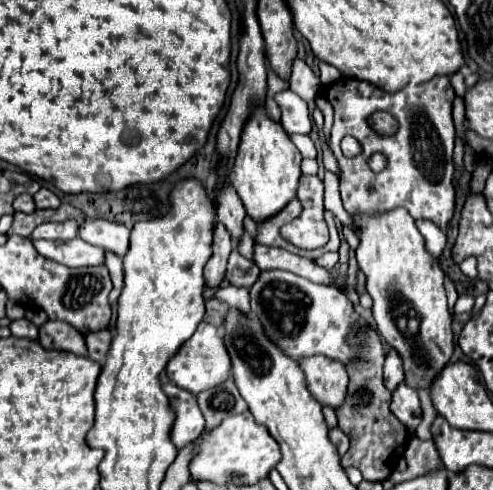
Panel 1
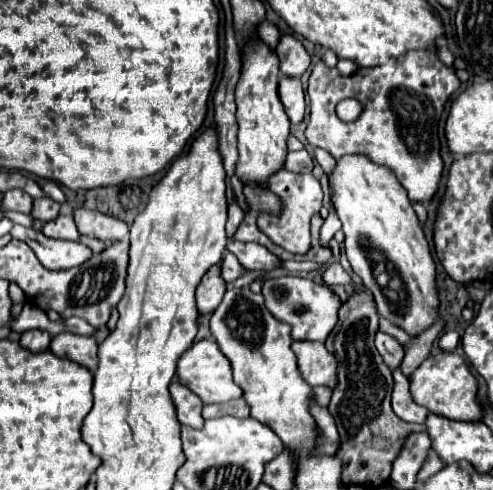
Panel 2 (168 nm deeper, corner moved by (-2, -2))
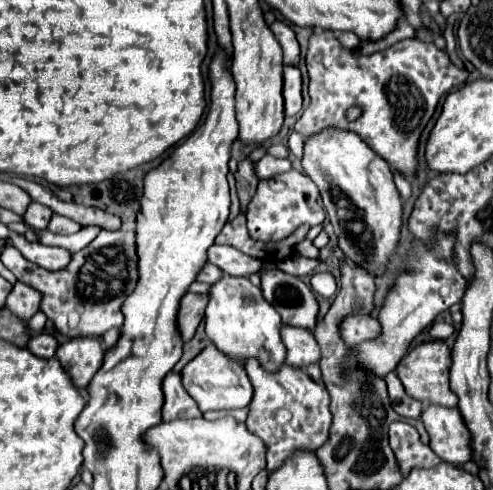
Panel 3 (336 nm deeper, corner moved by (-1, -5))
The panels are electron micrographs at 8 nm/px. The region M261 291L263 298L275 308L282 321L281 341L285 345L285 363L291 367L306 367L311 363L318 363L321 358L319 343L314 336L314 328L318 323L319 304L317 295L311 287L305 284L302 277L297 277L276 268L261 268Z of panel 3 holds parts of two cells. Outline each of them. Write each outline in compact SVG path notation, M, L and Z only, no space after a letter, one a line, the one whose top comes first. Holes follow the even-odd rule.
M267 266L261 268L259 275L263 298L281 316L282 325L314 331L320 307L317 295L302 277Z
M282 325L281 341L285 345L285 363L291 367L306 367L321 358L319 343L314 331L296 326Z

